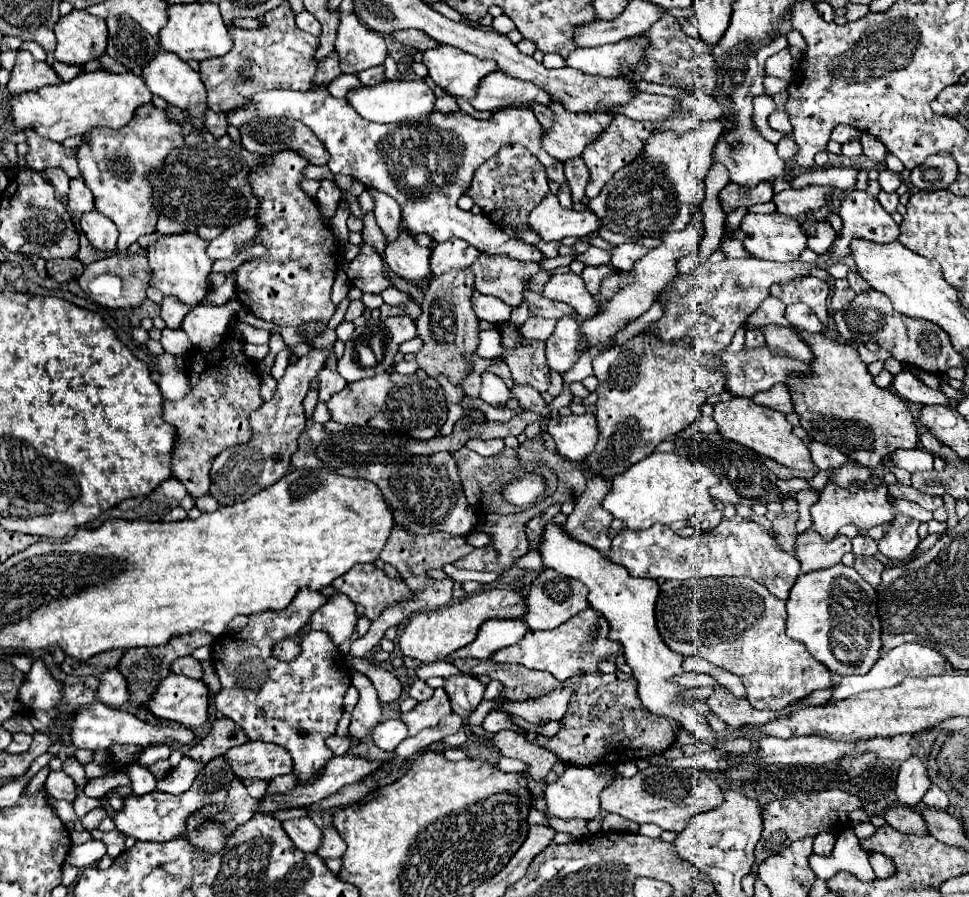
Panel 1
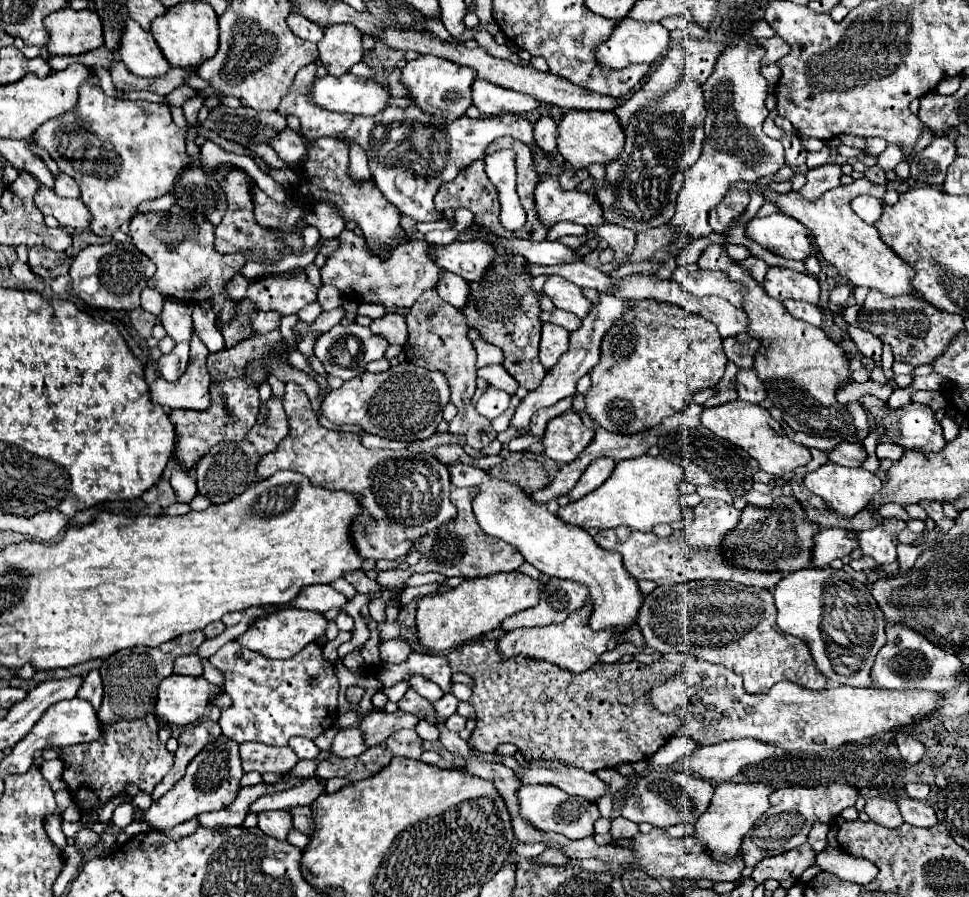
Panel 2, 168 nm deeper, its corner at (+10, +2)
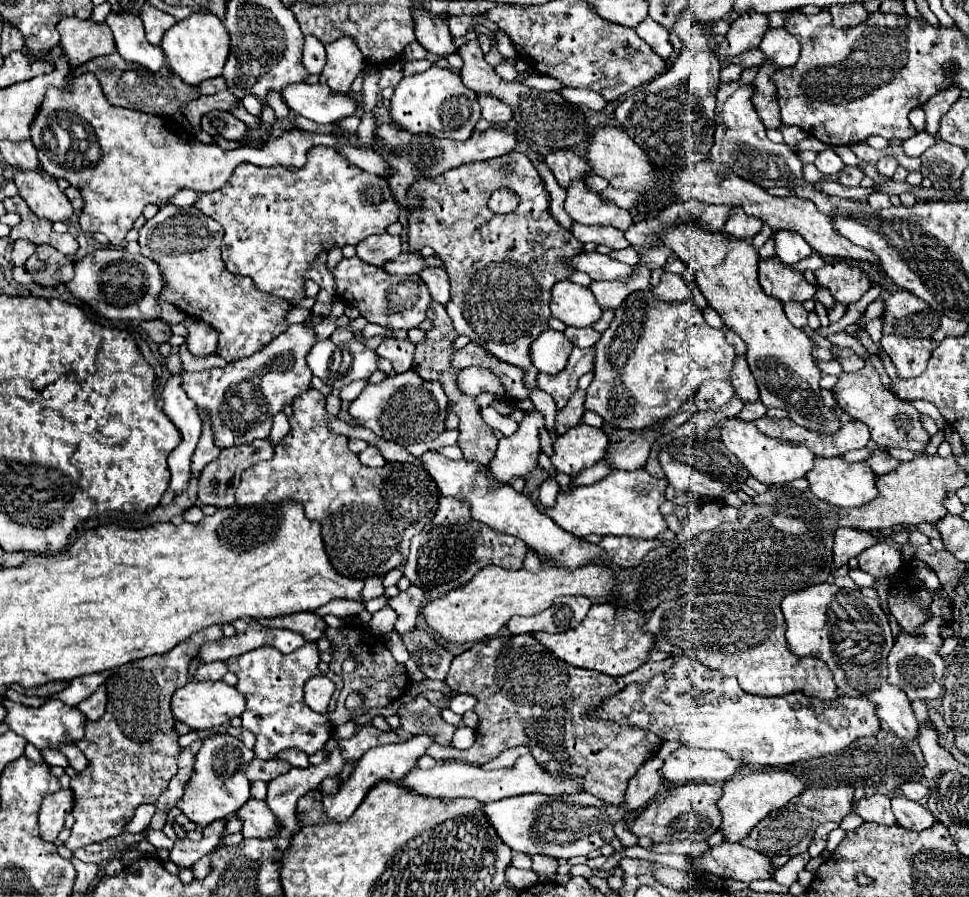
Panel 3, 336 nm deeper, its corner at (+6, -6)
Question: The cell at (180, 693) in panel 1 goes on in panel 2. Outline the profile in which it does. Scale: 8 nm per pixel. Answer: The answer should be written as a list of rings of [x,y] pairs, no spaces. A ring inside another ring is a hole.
[[[171,674],[159,686],[155,710],[157,716],[171,726],[189,726],[207,712],[207,706],[217,694],[221,694],[221,688],[213,686],[203,676]]]

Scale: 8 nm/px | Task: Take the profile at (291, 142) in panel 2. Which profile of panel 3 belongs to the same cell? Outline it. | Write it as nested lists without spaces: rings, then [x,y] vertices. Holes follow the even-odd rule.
[[[89,72],[73,78],[71,92],[63,92],[63,90],[57,90],[57,88],[49,88],[47,90],[45,106],[41,106],[41,114],[37,116],[37,122],[33,122],[31,140],[33,140],[33,146],[37,148],[41,168],[47,174],[53,174],[55,178],[65,178],[69,184],[73,184],[81,192],[83,200],[85,200],[85,206],[83,206],[83,210],[79,214],[81,230],[87,232],[87,234],[101,232],[101,234],[105,234],[109,238],[109,242],[113,246],[119,246],[125,240],[125,234],[133,228],[133,222],[141,216],[141,212],[143,212],[143,208],[147,204],[165,206],[169,196],[173,196],[175,192],[179,192],[183,188],[191,188],[191,190],[197,190],[197,192],[219,190],[227,182],[227,178],[233,172],[233,168],[237,164],[241,164],[241,162],[251,162],[251,164],[257,164],[257,166],[303,168],[305,160],[307,160],[307,150],[313,148],[313,146],[323,144],[323,146],[333,148],[335,152],[339,152],[343,158],[347,158],[355,166],[363,168],[365,172],[383,176],[385,170],[387,170],[387,164],[383,162],[383,158],[379,158],[373,150],[365,152],[365,150],[359,150],[359,148],[351,146],[345,136],[337,138],[337,134],[317,134],[317,132],[307,132],[307,130],[299,130],[299,128],[285,130],[281,136],[269,136],[261,150],[245,148],[245,146],[237,148],[237,150],[223,150],[217,144],[203,144],[191,132],[187,132],[187,128],[183,128],[181,124],[173,122],[171,118],[155,116],[155,114],[145,114],[145,112],[131,110],[131,108],[115,108],[115,106],[111,106],[107,102],[107,98],[105,98],[103,90],[101,90],[101,84]],[[63,114],[75,114],[75,116],[79,116],[81,120],[85,120],[93,128],[97,144],[99,144],[99,152],[97,154],[93,154],[95,150],[91,150],[89,152],[91,156],[57,156],[55,126],[59,124],[59,116],[63,116]]]

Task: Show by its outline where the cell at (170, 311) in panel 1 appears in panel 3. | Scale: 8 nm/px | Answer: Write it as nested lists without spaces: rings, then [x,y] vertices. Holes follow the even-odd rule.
[[[185,318],[183,320],[185,328],[187,328],[187,338],[185,338],[185,344],[189,348],[189,352],[193,356],[209,356],[209,354],[215,354],[217,350],[217,332],[207,324],[207,322],[201,322],[199,318]]]

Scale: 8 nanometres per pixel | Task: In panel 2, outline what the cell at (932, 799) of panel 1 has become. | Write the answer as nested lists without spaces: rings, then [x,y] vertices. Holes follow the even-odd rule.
[[[915,782],[915,784],[907,784],[907,794],[911,796],[911,798],[915,798],[915,800],[927,800],[927,796],[929,796],[929,792],[931,792],[931,788],[927,786],[927,784],[921,784],[921,782]]]

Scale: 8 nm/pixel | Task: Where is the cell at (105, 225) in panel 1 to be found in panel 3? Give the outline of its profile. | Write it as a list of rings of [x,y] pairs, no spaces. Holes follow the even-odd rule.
[[[15,170],[13,182],[19,188],[19,196],[25,198],[29,208],[39,218],[49,222],[65,222],[75,216],[71,202],[47,172],[25,174],[23,170]]]

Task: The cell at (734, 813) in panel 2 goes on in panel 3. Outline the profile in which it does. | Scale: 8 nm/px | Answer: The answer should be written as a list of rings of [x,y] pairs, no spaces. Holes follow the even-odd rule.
[[[759,772],[759,774],[749,774],[749,776],[737,774],[737,778],[731,778],[729,782],[725,782],[723,796],[719,798],[721,816],[723,816],[723,824],[719,830],[725,838],[725,842],[741,842],[743,838],[747,838],[751,834],[751,830],[769,812],[783,808],[793,796],[801,794],[803,788],[805,788],[805,784],[789,772]]]

